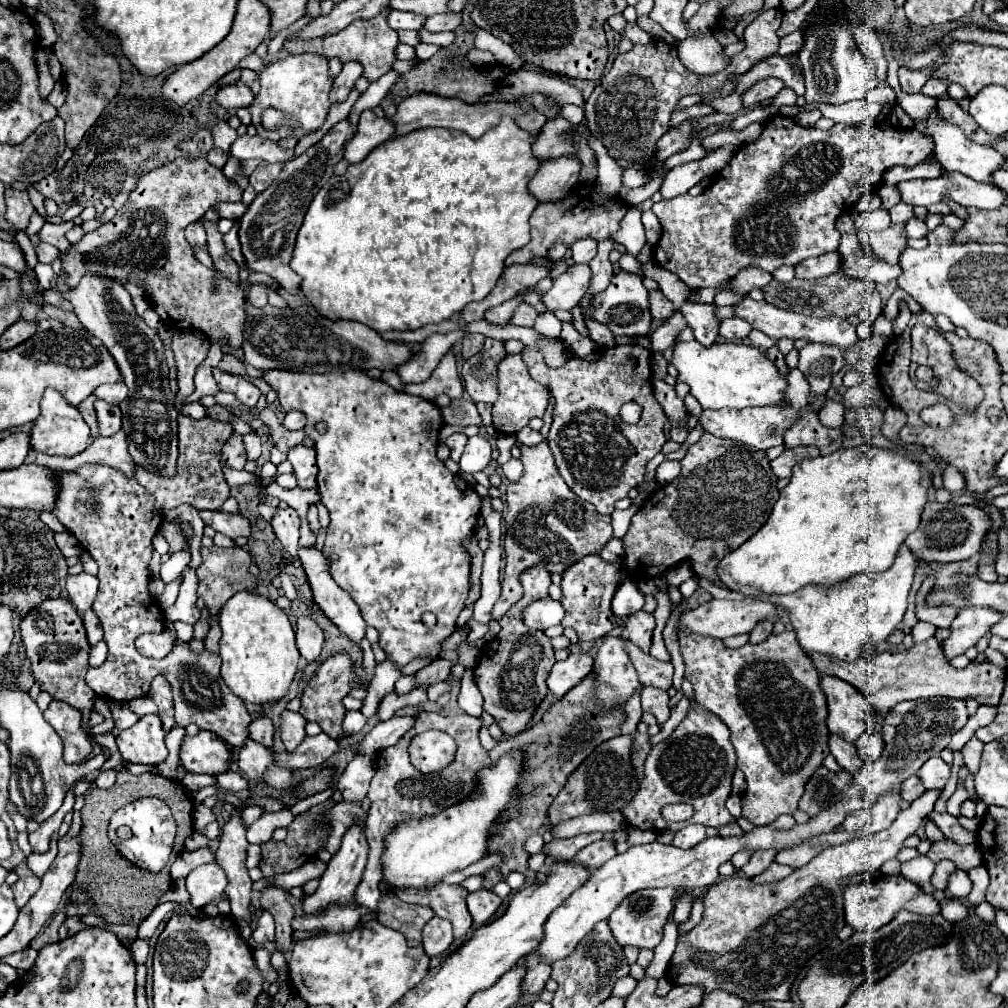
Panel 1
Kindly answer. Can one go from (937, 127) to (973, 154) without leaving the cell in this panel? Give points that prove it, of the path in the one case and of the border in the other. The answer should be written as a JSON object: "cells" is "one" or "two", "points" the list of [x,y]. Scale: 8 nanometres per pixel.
{"cells":"one","points":[[972,155]]}

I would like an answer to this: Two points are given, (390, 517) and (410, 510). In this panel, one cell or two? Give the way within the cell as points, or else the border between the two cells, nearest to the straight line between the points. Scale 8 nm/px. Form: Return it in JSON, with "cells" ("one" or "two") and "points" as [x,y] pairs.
{"cells":"one","points":[[400,510]]}

